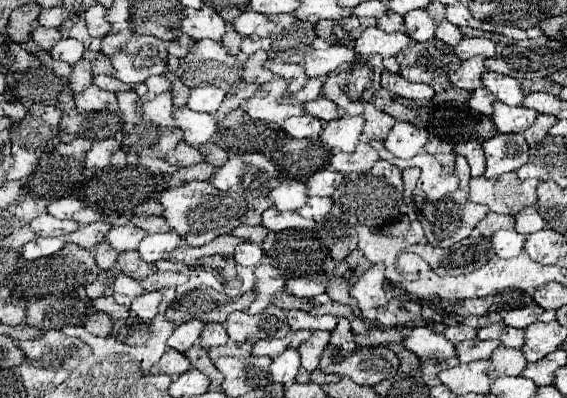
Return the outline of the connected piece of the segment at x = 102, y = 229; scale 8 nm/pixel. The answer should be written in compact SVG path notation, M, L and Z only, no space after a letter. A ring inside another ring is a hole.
M93 222L93 224L87 224L87 226L79 226L75 232L67 234L63 240L91 250L95 244L103 242L107 230L111 230L111 224L107 224L107 222Z

